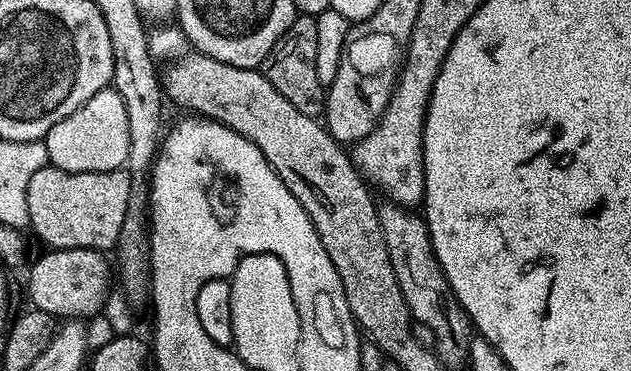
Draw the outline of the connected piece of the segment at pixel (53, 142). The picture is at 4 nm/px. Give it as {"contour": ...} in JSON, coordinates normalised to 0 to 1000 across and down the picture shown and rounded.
{"contour":[[[177,237],[151,248],[138,280],[119,291],[113,313],[100,313],[87,345],[71,358],[68,375],[78,445],[106,464],[170,464],[193,456],[204,431],[204,348],[201,291],[195,259]]]}

